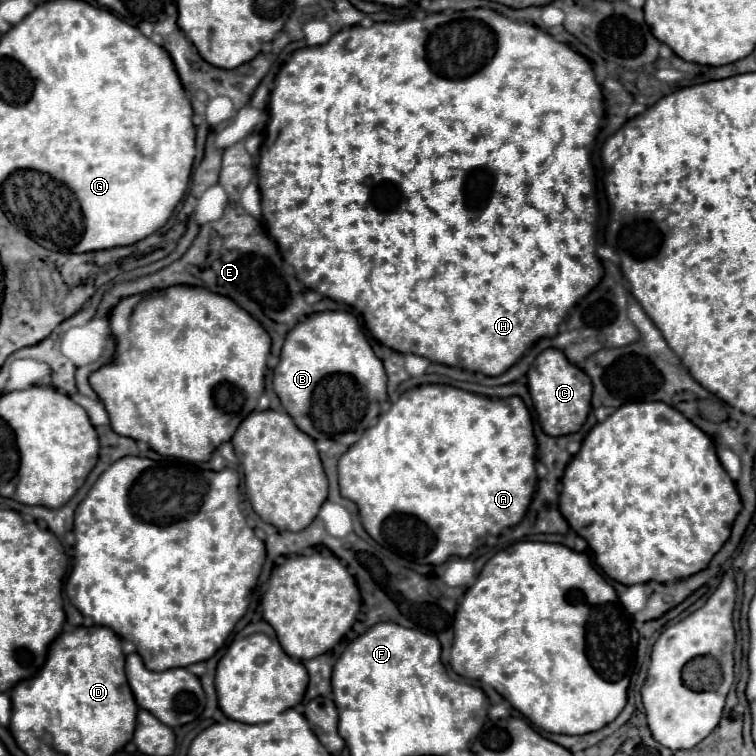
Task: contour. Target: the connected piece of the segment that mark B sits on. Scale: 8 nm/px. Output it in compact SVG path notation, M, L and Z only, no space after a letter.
M323 311L309 315L287 333L281 349L281 361L275 367L273 389L281 399L283 409L309 437L327 439L347 431L361 435L367 427L375 425L377 415L381 413L379 403L387 401L387 375L381 359L375 355L365 333L361 331L357 317L349 311Z

